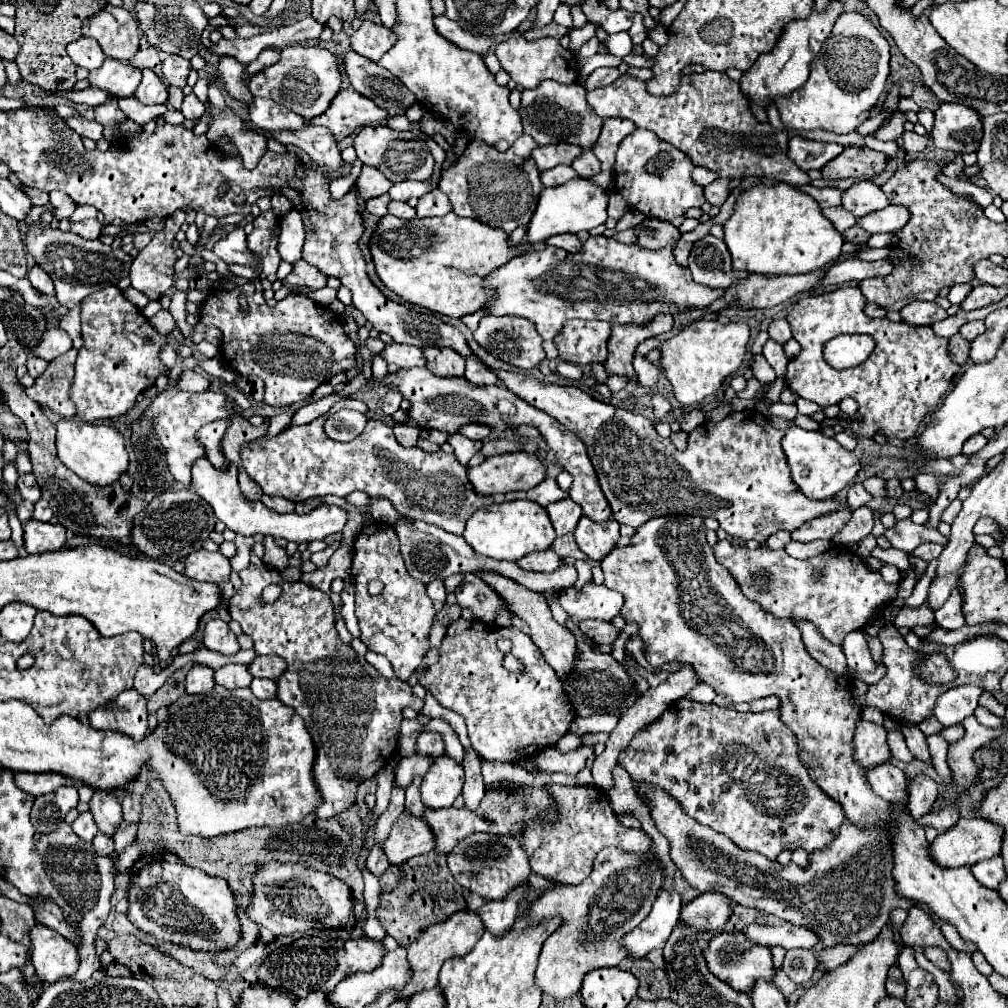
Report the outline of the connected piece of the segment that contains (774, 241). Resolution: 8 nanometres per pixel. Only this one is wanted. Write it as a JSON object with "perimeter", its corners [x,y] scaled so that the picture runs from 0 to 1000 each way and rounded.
{"perimeter":[[[774,181],[772,185],[752,183],[730,200],[730,208],[718,222],[718,240],[726,254],[728,268],[748,272],[800,272],[815,268],[833,256],[835,232],[815,214],[813,204],[802,192]]]}

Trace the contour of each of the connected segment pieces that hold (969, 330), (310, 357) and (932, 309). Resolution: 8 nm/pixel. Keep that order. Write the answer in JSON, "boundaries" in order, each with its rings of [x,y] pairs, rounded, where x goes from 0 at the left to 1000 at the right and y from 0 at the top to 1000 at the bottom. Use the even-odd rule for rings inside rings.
{"boundaries":[[[[966,317],[966,319],[960,319],[960,321],[956,321],[954,325],[952,325],[952,331],[958,335],[958,337],[966,337],[968,333],[972,333],[972,331],[976,331],[976,319],[974,317]]],[[[242,282],[242,284],[232,286],[232,288],[216,288],[216,286],[208,288],[204,298],[200,300],[198,319],[192,323],[190,339],[196,341],[200,337],[200,327],[206,321],[218,325],[220,327],[220,347],[222,347],[220,355],[222,355],[222,359],[240,373],[244,373],[244,371],[258,373],[264,381],[264,389],[262,389],[264,401],[268,401],[272,405],[284,405],[284,403],[290,403],[294,399],[302,399],[310,393],[310,389],[317,381],[325,379],[337,367],[347,367],[353,361],[353,355],[351,355],[353,343],[341,331],[339,320],[336,319],[337,313],[329,308],[312,304],[312,300],[308,296],[296,294],[296,292],[284,294],[274,304],[256,304],[250,298],[250,294],[252,294],[252,286],[248,282]],[[238,290],[242,290],[246,294],[246,310],[240,310],[234,306]]],[[[903,300],[893,308],[893,313],[899,321],[927,321],[931,317],[940,315],[938,308],[929,300]]]]}

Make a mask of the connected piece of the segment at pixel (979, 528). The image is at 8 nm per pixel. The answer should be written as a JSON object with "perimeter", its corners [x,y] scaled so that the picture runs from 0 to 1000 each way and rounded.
{"perimeter":[[[972,514],[966,522],[966,530],[984,530],[990,526],[990,520],[984,514]]]}

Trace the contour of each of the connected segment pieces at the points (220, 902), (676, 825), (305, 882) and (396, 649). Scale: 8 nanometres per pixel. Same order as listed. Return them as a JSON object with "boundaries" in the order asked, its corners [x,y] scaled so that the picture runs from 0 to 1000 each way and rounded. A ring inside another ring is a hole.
{"boundaries":[[[[153,855],[131,867],[131,879],[127,889],[127,911],[135,921],[157,933],[173,935],[194,944],[228,942],[240,933],[240,921],[234,907],[236,895],[222,871],[212,871],[196,861],[181,857]]],[[[629,780],[629,784],[645,802],[651,821],[663,831],[665,851],[687,881],[692,885],[716,885],[730,897],[752,901],[790,919],[798,919],[813,931],[817,940],[829,937],[863,937],[879,921],[887,901],[902,903],[908,898],[893,891],[887,883],[887,835],[885,823],[877,813],[865,821],[837,815],[831,831],[821,841],[802,847],[800,861],[788,855],[774,859],[752,845],[728,839],[718,827],[688,815],[661,784],[645,784],[645,780]]],[[[268,855],[252,869],[252,891],[246,899],[246,907],[272,929],[280,929],[312,921],[341,921],[349,911],[349,901],[351,891],[339,873],[298,857]]],[[[371,518],[367,522],[361,522],[359,528],[351,536],[351,552],[349,552],[349,573],[353,581],[353,611],[355,619],[359,625],[359,637],[373,649],[383,651],[393,667],[393,673],[403,677],[409,669],[409,665],[417,663],[419,659],[419,649],[425,645],[425,629],[429,621],[429,613],[433,609],[429,595],[423,591],[423,581],[409,573],[401,562],[397,542],[395,542],[395,532],[391,530],[391,524],[381,518]],[[367,575],[377,575],[381,579],[379,589],[369,591],[365,589],[365,577]]]]}

